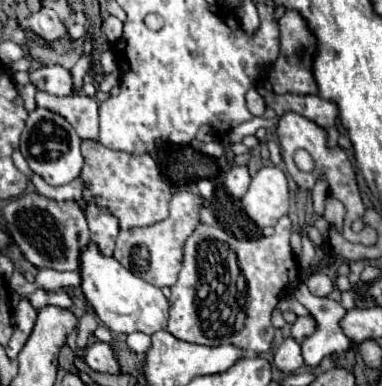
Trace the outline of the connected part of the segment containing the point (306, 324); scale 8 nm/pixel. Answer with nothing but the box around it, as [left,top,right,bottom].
[291,315,315,343]

